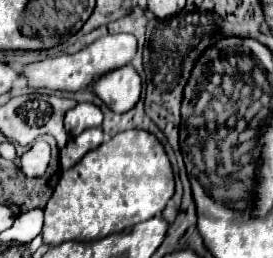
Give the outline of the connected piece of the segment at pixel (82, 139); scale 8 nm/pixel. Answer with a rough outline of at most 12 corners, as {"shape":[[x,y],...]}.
{"shape":[[99,127],[69,139],[61,149],[61,169],[73,167],[103,143]]}

